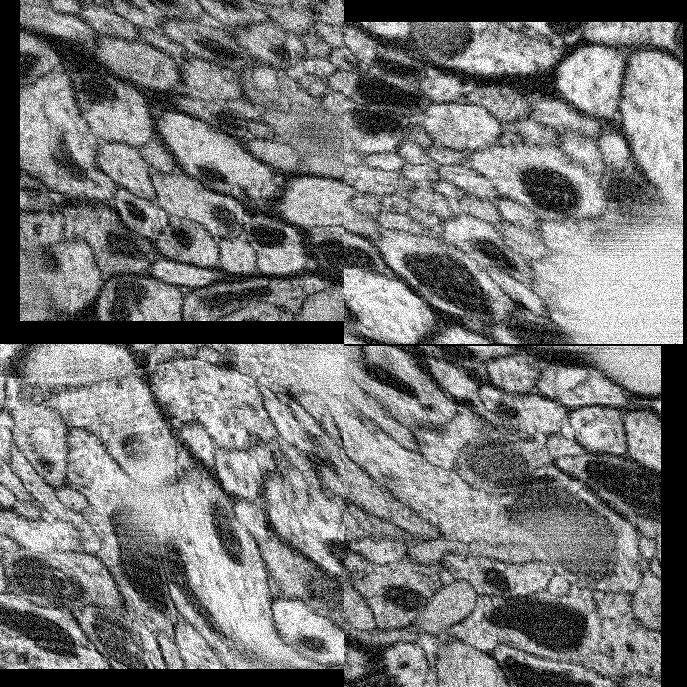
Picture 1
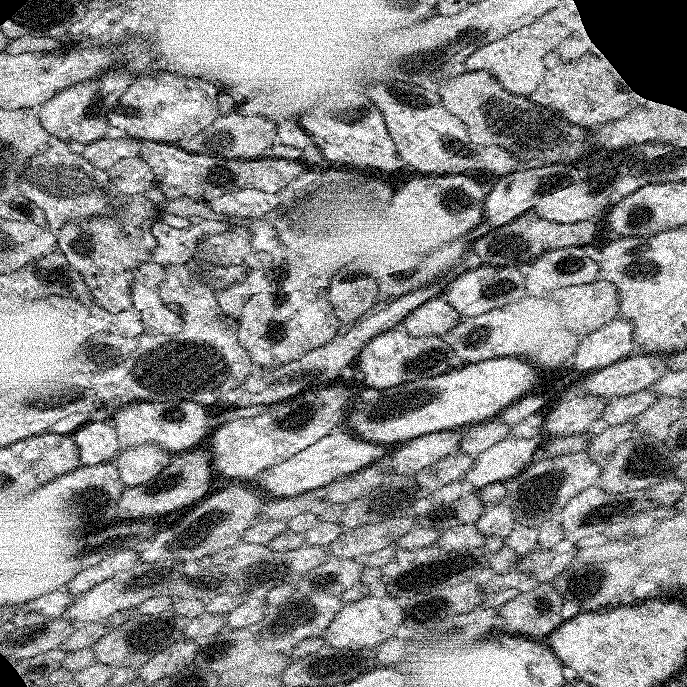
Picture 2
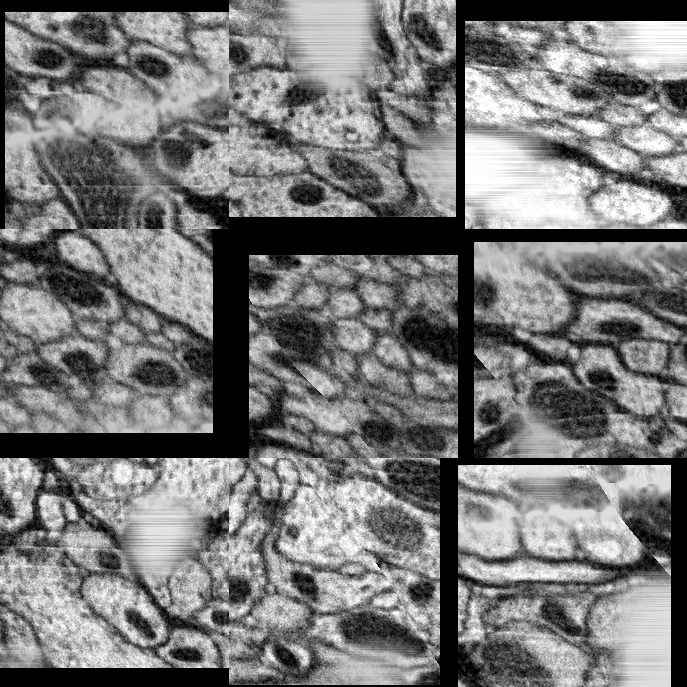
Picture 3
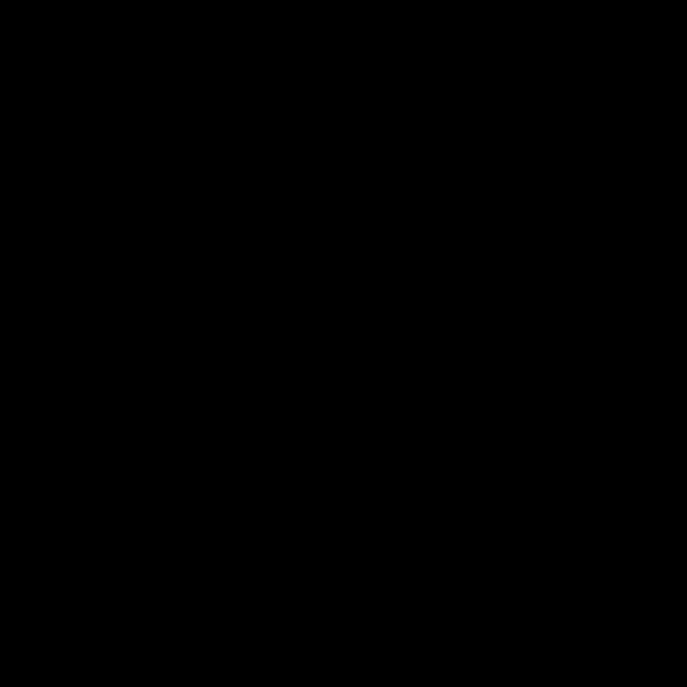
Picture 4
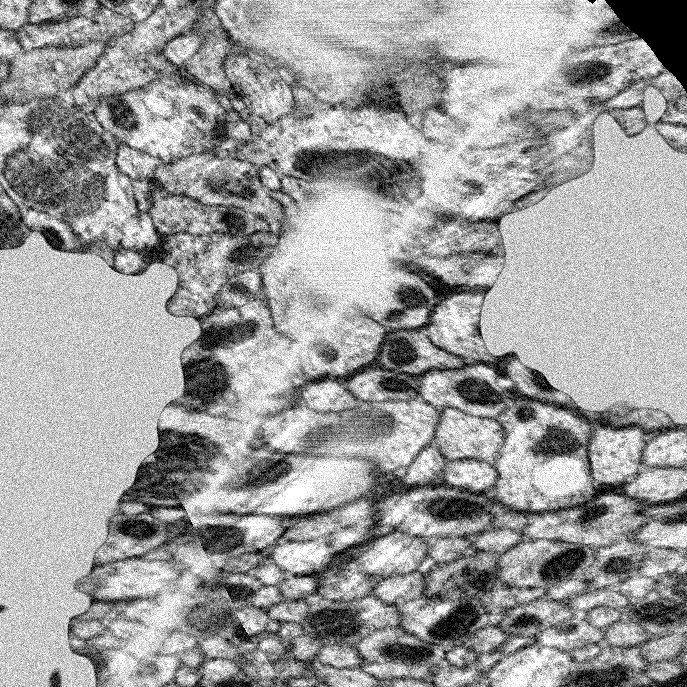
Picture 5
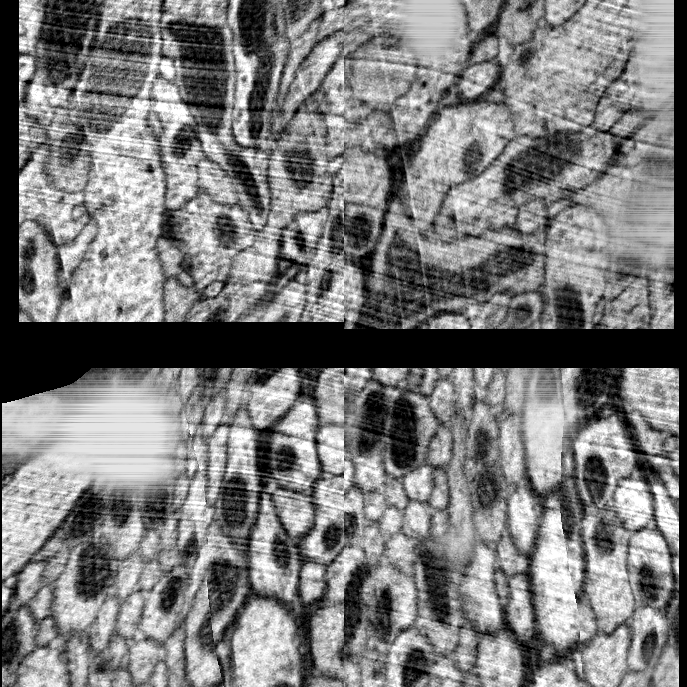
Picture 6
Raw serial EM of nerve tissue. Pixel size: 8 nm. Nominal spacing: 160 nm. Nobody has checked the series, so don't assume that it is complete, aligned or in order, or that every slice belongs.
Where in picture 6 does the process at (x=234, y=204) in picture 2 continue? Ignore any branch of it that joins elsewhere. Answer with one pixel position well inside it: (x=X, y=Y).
(x=118, y=289)

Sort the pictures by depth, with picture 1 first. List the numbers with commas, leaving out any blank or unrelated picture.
1, 6, 3, 2, 5

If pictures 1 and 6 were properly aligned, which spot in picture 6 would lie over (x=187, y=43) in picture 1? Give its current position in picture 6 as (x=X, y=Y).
(x=455, y=666)

